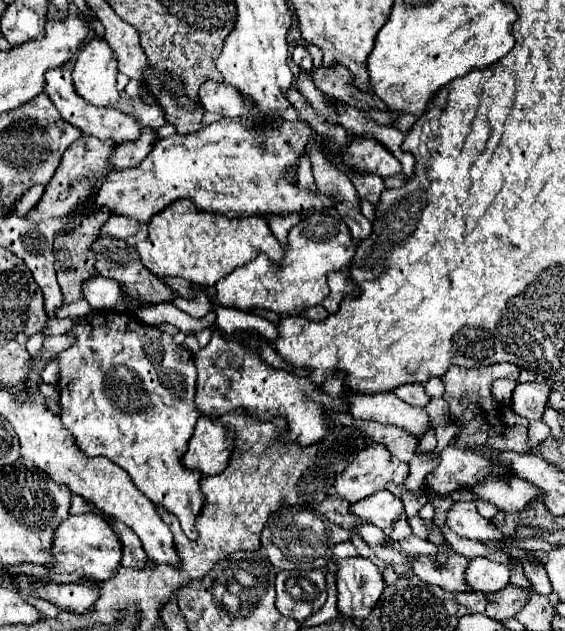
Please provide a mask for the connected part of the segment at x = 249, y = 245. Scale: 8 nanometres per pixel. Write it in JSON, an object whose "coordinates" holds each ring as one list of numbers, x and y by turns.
{"coordinates":[[179,199,173,205,169,205,167,209,163,209,161,213,157,213,151,221,149,221,149,239,137,243,137,251,141,255,143,265,159,277,169,277,169,275,179,275,191,283,199,283,203,287,213,287,215,281,219,281,221,277,229,275,235,267,249,263,260,253,265,253,275,265,281,265,281,257,285,253,283,245,275,239,275,235,271,233,267,219,261,215,251,215,251,217,225,217,221,213,207,213,207,211,199,211,195,209,195,205,189,199]]}

